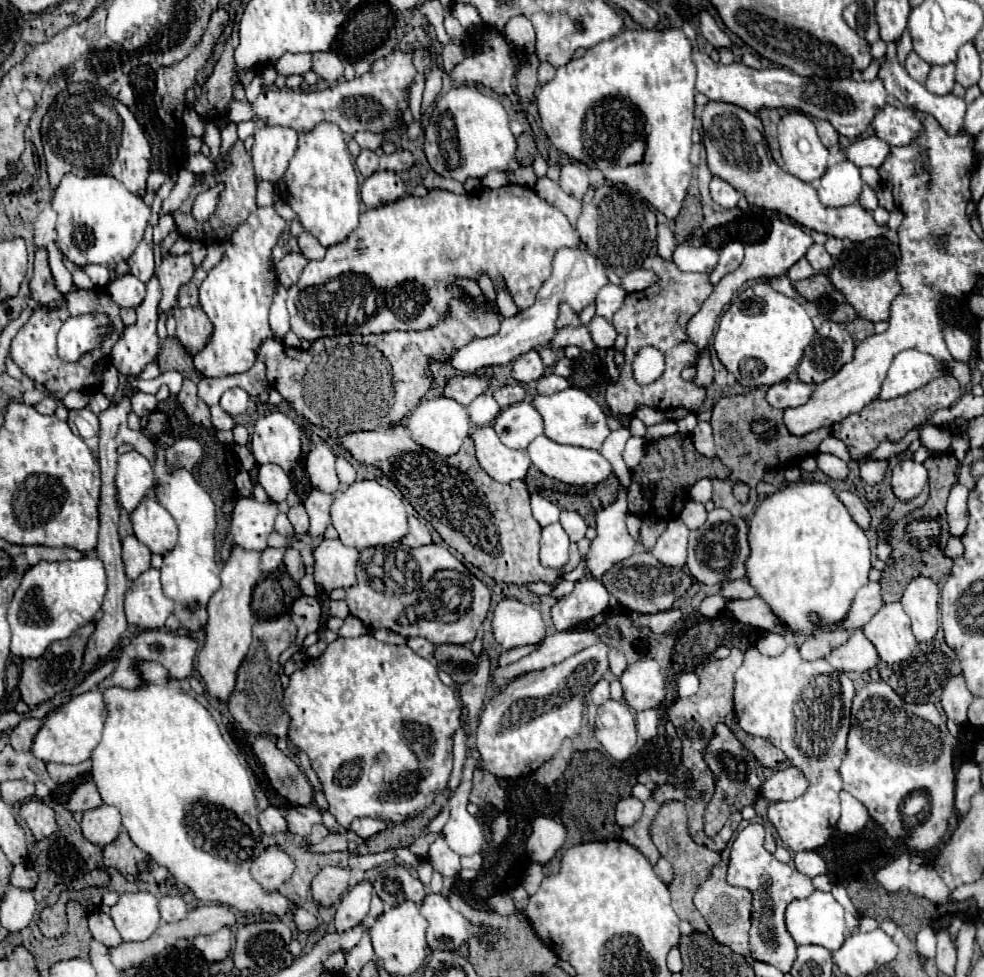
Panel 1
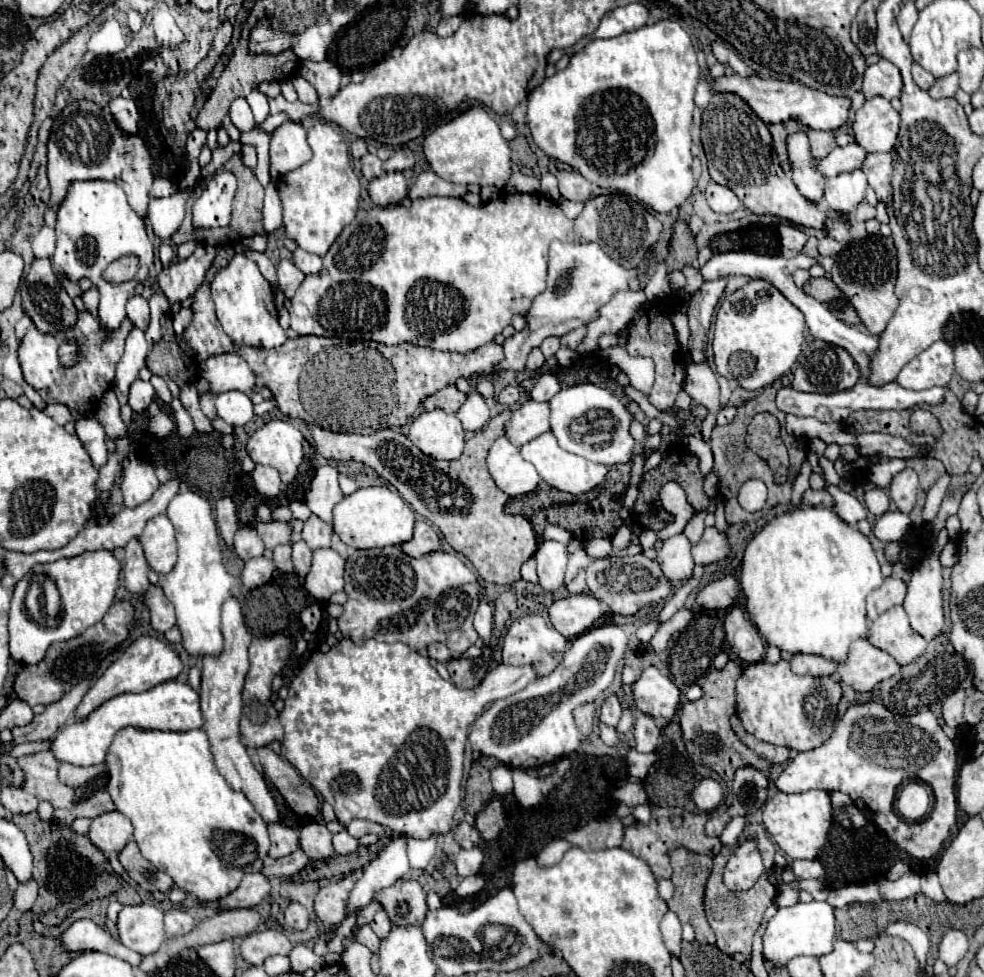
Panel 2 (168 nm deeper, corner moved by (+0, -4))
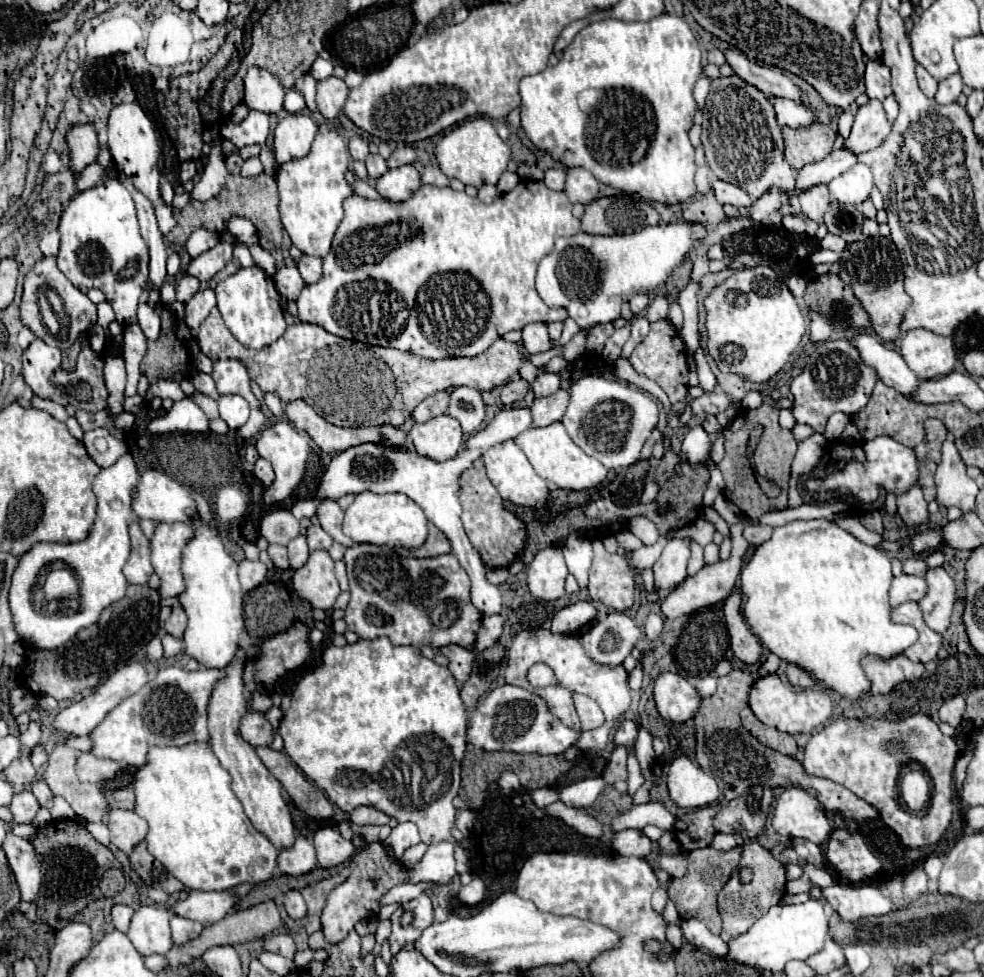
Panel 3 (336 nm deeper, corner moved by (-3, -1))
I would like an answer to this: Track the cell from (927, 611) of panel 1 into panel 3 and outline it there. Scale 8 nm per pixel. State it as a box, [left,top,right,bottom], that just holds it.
[918,567,956,633]

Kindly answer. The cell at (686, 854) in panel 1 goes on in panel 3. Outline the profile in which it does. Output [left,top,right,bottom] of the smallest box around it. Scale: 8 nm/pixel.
[668,847,740,935]

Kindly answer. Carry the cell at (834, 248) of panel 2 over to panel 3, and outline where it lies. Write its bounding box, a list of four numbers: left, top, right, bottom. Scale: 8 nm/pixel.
[820,233,846,251]

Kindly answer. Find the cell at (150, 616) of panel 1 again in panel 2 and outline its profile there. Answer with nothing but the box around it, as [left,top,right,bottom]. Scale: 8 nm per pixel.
[145,586,175,632]

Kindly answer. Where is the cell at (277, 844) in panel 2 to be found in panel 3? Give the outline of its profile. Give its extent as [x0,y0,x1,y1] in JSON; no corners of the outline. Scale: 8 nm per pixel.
[278,835,318,875]

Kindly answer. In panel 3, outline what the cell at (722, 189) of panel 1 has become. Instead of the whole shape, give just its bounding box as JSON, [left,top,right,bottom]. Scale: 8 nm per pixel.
[712,179,750,207]

